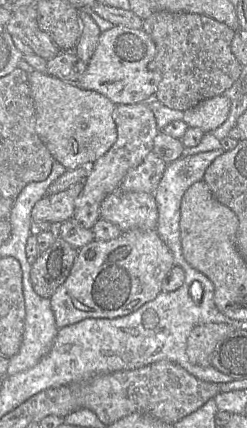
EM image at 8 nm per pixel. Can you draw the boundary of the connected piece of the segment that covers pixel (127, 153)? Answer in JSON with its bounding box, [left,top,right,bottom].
[73,102,159,229]

